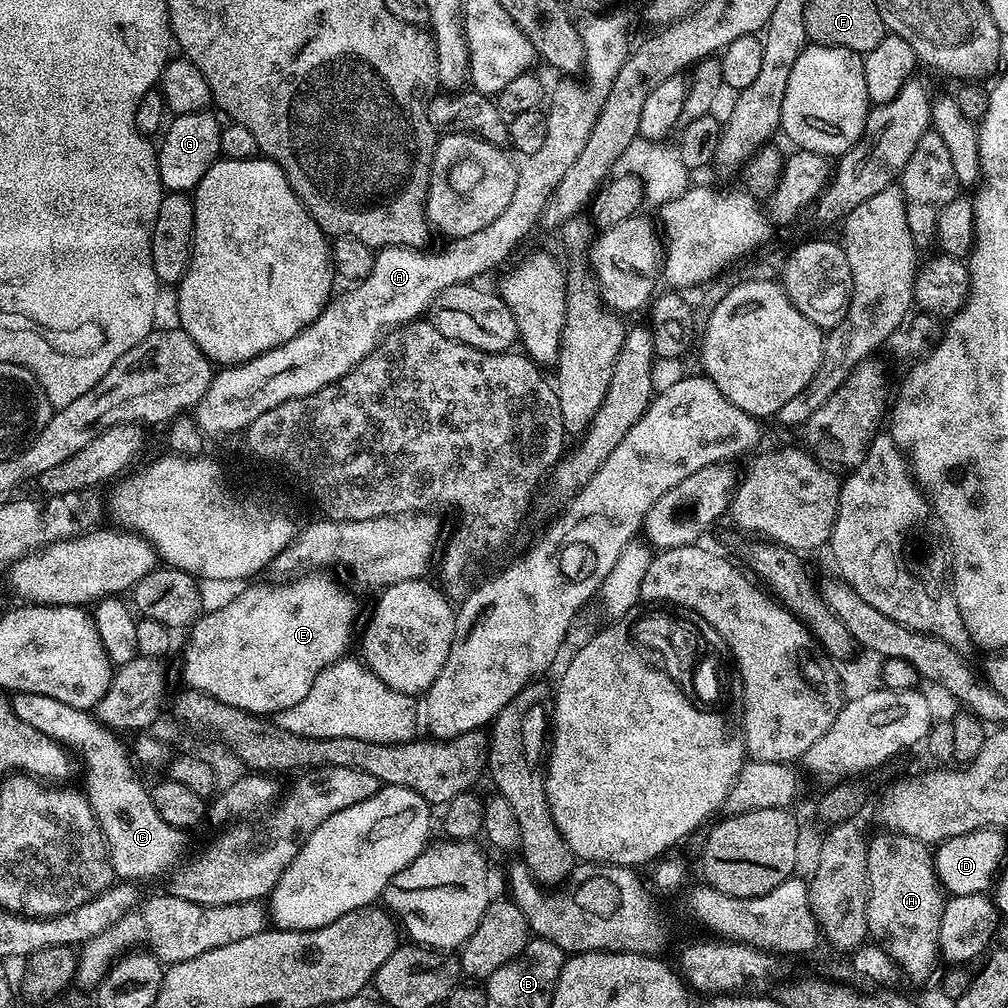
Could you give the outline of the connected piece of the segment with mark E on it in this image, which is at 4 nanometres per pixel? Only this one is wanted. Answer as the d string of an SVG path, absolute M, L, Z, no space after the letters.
M304 578L278 588L248 588L245 592L237 594L233 600L225 602L221 608L213 612L205 611L200 619L192 625L187 633L188 641L184 644L184 681L187 687L210 694L210 698L218 698L218 702L226 702L226 706L234 706L238 710L253 712L255 716L271 717L273 714L294 706L306 698L310 686L314 686L314 678L322 674L326 666L341 659L352 640L352 623L356 620L356 604L340 591L336 590L332 583L324 578Z

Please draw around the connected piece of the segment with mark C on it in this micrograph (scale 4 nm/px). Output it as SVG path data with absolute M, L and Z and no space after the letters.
M11 693L12 709L22 722L34 726L38 734L46 734L69 749L74 748L88 766L88 804L94 810L98 826L108 843L112 871L121 881L141 882L168 868L180 844L181 829L166 826L158 810L154 810L152 793L136 777L128 752L119 735L105 728L91 711L66 706L47 694Z

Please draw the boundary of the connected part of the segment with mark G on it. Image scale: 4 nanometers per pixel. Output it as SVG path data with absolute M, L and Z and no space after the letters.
M211 111L191 112L181 116L172 116L167 121L158 140L156 161L160 171L160 182L169 192L191 193L202 182L206 170L216 163L220 156L221 121L211 116Z

